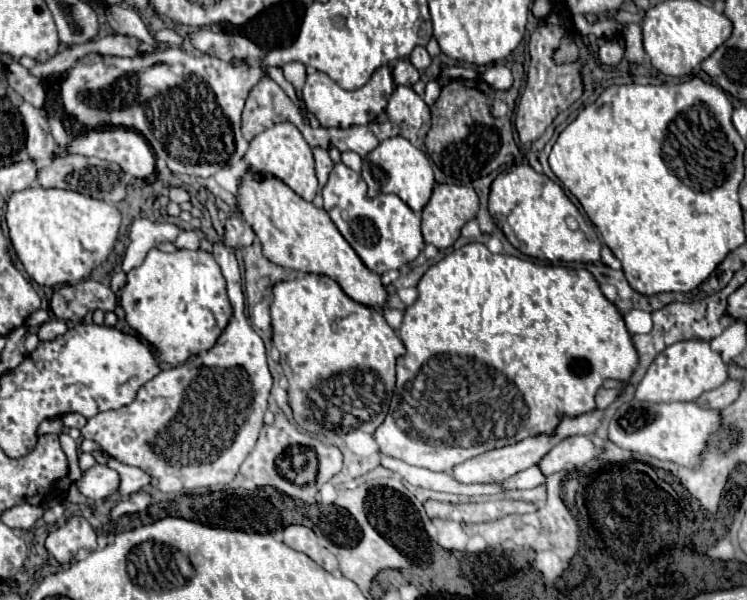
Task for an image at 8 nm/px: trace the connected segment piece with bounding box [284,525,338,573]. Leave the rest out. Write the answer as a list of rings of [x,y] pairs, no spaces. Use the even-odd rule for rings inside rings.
[[[288,525],[284,529],[284,543],[296,551],[306,553],[310,559],[314,559],[320,567],[324,567],[330,573],[338,569],[338,559],[326,547],[322,547],[314,531],[304,525]]]

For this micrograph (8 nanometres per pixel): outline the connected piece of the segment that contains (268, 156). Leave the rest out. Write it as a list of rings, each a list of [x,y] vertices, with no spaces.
[[[278,123],[264,133],[256,135],[250,141],[250,147],[246,151],[244,165],[248,171],[260,173],[260,175],[274,175],[282,179],[292,191],[296,191],[302,199],[312,201],[318,191],[318,179],[315,175],[315,161],[312,157],[310,145],[302,139],[302,133],[292,123]]]

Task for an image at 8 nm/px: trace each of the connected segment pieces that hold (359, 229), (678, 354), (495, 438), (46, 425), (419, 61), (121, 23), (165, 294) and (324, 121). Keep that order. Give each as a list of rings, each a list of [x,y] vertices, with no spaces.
[[[336,163],[328,183],[322,189],[324,211],[330,215],[342,237],[358,253],[362,263],[382,275],[390,269],[400,269],[418,257],[424,249],[421,232],[421,212],[414,212],[398,195],[376,195],[370,199],[366,195],[366,183],[360,173],[348,169],[344,163]]]
[[[692,339],[670,345],[662,351],[654,363],[648,367],[642,381],[636,385],[634,399],[636,401],[650,401],[650,403],[672,403],[672,401],[694,401],[704,391],[716,389],[728,379],[728,365],[722,357],[710,349],[708,341]]]
[[[468,243],[446,255],[442,261],[434,263],[418,281],[416,291],[418,291],[418,299],[410,307],[406,307],[404,321],[398,331],[400,339],[404,341],[404,347],[408,347],[408,365],[404,353],[396,363],[396,393],[392,395],[390,411],[384,423],[374,433],[374,439],[378,441],[380,451],[384,455],[402,459],[410,465],[426,467],[430,471],[450,471],[454,465],[470,457],[482,455],[488,449],[498,449],[510,443],[518,443],[538,433],[550,435],[550,431],[554,431],[562,415],[582,415],[594,409],[594,395],[598,387],[604,383],[604,379],[628,381],[638,367],[638,353],[634,351],[632,337],[624,325],[620,311],[614,307],[614,303],[610,303],[602,295],[594,275],[584,267],[570,269],[564,265],[536,265],[528,259],[518,259],[506,253],[494,255],[488,251],[484,243]]]
[[[46,419],[46,421],[42,421],[40,423],[40,427],[38,427],[38,435],[44,435],[44,433],[56,433],[56,435],[60,435],[64,431],[64,423],[62,423],[62,419]]]
[[[416,47],[412,53],[410,53],[410,63],[420,71],[420,69],[426,69],[430,65],[430,55],[426,51],[426,47]]]
[[[110,5],[106,9],[106,19],[116,33],[134,37],[134,39],[138,39],[142,43],[149,43],[155,48],[159,47],[159,42],[152,39],[150,31],[146,29],[146,25],[144,25],[144,21],[136,9],[124,7],[124,5]]]
[[[152,249],[144,263],[126,275],[120,305],[126,311],[126,323],[156,347],[160,361],[168,365],[182,365],[188,357],[208,351],[232,317],[222,271],[204,249],[174,253]]]
[[[378,67],[370,81],[366,85],[362,85],[360,89],[354,91],[346,91],[342,87],[338,87],[326,73],[314,71],[306,77],[304,83],[304,101],[310,113],[314,113],[314,117],[320,121],[322,127],[330,129],[330,127],[350,127],[350,125],[368,125],[378,113],[382,113],[388,105],[388,99],[394,91],[394,81],[390,75],[390,67]]]

